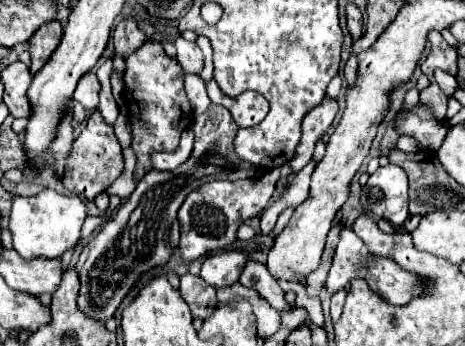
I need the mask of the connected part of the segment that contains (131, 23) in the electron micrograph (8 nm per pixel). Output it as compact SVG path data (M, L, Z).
M124 16L124 18L116 24L112 38L114 38L116 54L122 54L124 58L130 56L134 50L138 50L138 48L146 42L146 36L140 32L136 20L130 18L130 16Z

